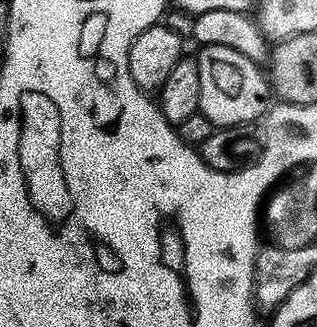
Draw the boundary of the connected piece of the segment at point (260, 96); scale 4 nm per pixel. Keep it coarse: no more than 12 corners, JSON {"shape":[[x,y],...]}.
{"shape":[[204,46],[198,113],[243,128],[273,91],[251,58]]}

